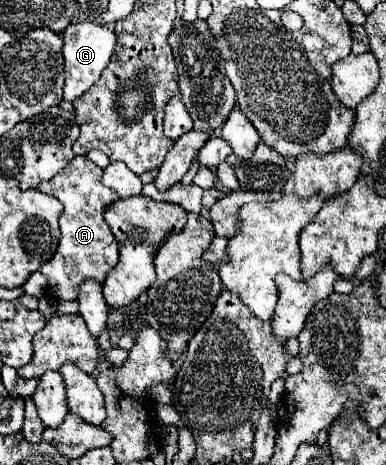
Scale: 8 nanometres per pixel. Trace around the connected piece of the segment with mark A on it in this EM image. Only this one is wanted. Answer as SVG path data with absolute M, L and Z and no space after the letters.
M77 155L71 159L71 163L55 175L51 181L41 183L39 191L59 199L65 207L59 225L61 225L61 239L57 245L57 251L53 259L49 259L39 271L47 279L47 291L49 297L55 301L75 301L81 281L95 279L103 283L105 275L115 267L117 263L117 239L113 237L109 225L103 219L103 211L119 199L115 191L105 187L101 183L103 169L97 167L93 161L89 161L85 155Z

